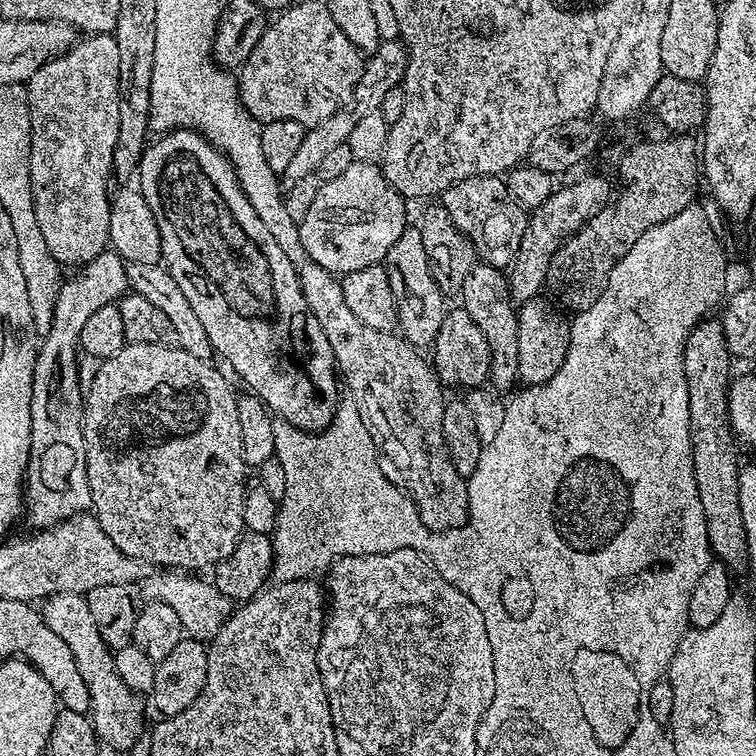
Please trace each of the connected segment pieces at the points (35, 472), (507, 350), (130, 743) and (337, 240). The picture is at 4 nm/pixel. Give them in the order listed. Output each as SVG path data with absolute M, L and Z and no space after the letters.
M105 250L102 254L98 254L98 258L94 258L89 264L83 265L79 269L77 276L72 276L63 281L58 294L58 302L54 302L54 318L50 322L47 332L43 333L42 339L38 344L36 354L36 365L34 366L34 378L32 379L32 401L30 402L30 438L28 439L28 462L26 465L26 508L28 504L28 516L41 529L53 528L60 521L68 520L73 516L81 515L85 510L92 508L92 491L88 485L88 451L84 445L84 402L85 393L80 392L80 372L76 369L76 356L80 352L80 335L82 334L82 326L86 326L86 322L90 319L90 314L94 314L94 310L98 310L107 304L116 304L120 297L129 291L130 285L128 281L128 273L126 271L126 262L116 252Z
M478 262L466 278L462 289L462 306L474 318L478 330L486 337L486 346L490 346L490 370L487 383L497 393L511 393L517 387L519 376L519 318L514 303L508 277L499 268L487 262Z
M59 592L43 601L40 613L50 630L54 630L54 634L58 634L58 638L70 646L70 654L74 654L74 662L78 662L82 680L90 690L90 719L101 745L110 748L137 747L143 741L140 739L146 736L145 697L131 689L119 676L113 649L109 648L98 632L87 599L78 593Z
M353 163L338 178L321 183L314 202L310 202L310 210L306 210L306 218L299 228L301 244L305 248L307 259L333 274L362 270L362 266L387 261L388 251L398 242L398 238L402 238L405 228L410 224L404 205L405 198L388 184L383 171L375 163Z

